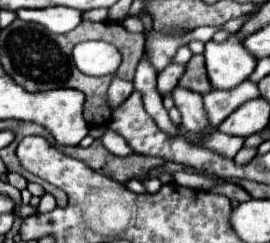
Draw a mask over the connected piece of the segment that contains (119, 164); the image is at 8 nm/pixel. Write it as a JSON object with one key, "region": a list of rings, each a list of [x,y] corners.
{"region":[[[93,143],[91,147],[65,147],[59,145],[59,149],[65,155],[75,155],[75,159],[83,159],[93,171],[115,179],[119,183],[125,183],[129,179],[141,179],[147,175],[151,167],[163,165],[159,157],[147,157],[147,155],[129,155],[129,157],[117,157],[109,153],[101,143]]]}

